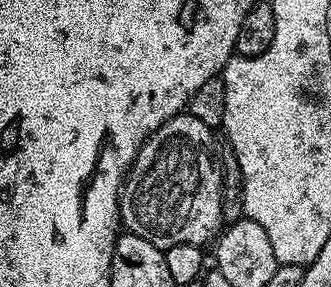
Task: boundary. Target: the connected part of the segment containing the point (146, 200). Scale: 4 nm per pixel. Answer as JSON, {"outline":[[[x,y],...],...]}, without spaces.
{"outline":[[[181,114],[167,120],[160,128],[159,135],[167,136],[156,148],[152,161],[144,168],[132,201],[127,201],[122,212],[122,220],[127,231],[134,236],[146,238],[154,246],[166,249],[183,244],[208,246],[219,237],[226,224],[224,214],[224,170],[221,157],[216,156],[216,136],[214,128],[198,118]]]}

